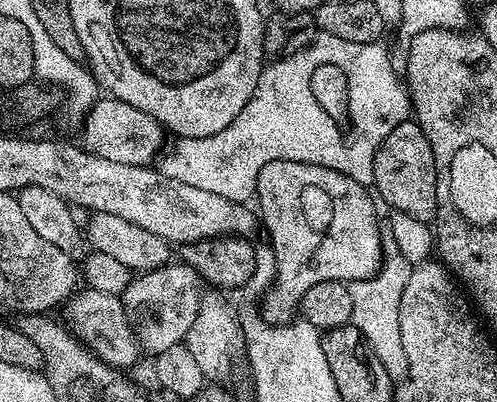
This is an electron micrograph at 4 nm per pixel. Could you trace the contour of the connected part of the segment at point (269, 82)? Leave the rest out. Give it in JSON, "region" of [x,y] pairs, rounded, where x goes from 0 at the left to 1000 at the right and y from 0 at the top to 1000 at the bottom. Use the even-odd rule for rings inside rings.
{"region":[[[642,82],[604,129],[545,152],[529,172],[499,259],[491,259],[483,289],[475,289],[459,318],[427,328],[427,338],[358,343],[352,363],[324,386],[322,428],[346,448],[362,448],[362,458],[386,458],[386,468],[451,488],[451,498],[493,505],[513,490],[531,408],[549,403],[648,413],[716,448],[716,458],[751,465],[753,391],[765,358],[773,358],[797,308],[819,301],[829,284],[825,236],[811,197],[789,169],[787,127],[769,112],[767,102],[708,109],[708,100]]]}

